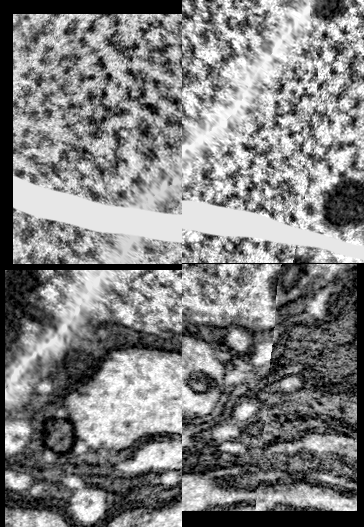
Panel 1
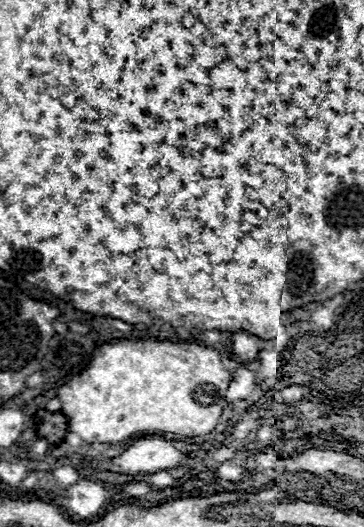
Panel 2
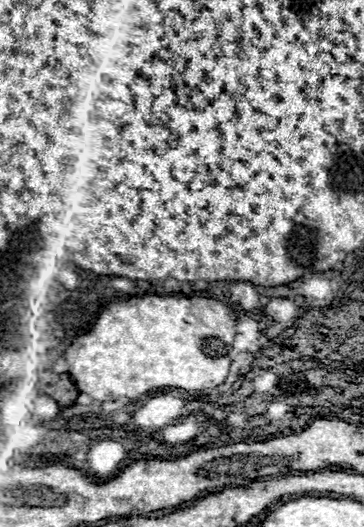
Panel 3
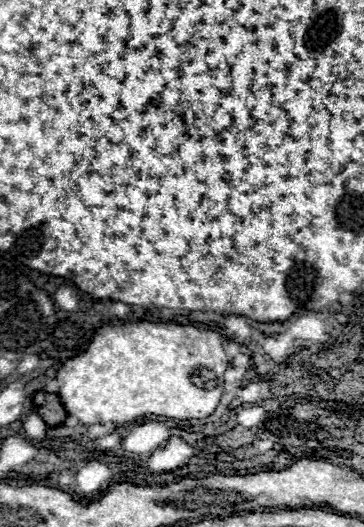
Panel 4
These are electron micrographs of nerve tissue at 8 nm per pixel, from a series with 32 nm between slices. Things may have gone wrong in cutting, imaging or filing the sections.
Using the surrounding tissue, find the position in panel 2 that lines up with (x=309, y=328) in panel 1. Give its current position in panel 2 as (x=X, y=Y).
(x=316, y=339)

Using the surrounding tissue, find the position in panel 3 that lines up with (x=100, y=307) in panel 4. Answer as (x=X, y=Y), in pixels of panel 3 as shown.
(x=104, y=282)

